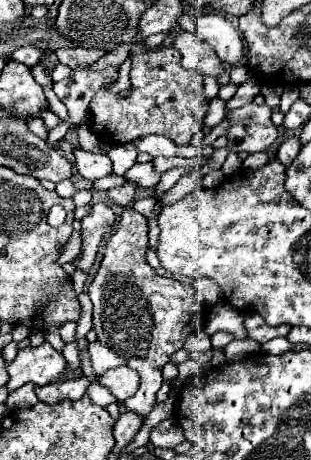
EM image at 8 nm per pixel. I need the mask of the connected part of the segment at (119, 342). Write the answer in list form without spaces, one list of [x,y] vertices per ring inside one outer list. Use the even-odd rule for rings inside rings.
[[[124,209],[116,233],[104,247],[104,257],[94,281],[88,287],[94,303],[94,329],[98,341],[108,345],[116,355],[126,359],[128,367],[138,371],[140,389],[126,399],[126,407],[146,419],[156,405],[156,391],[162,387],[162,367],[170,361],[172,353],[184,347],[186,327],[196,331],[206,319],[202,299],[192,287],[176,279],[162,277],[146,261],[148,247],[148,221],[134,209]]]

